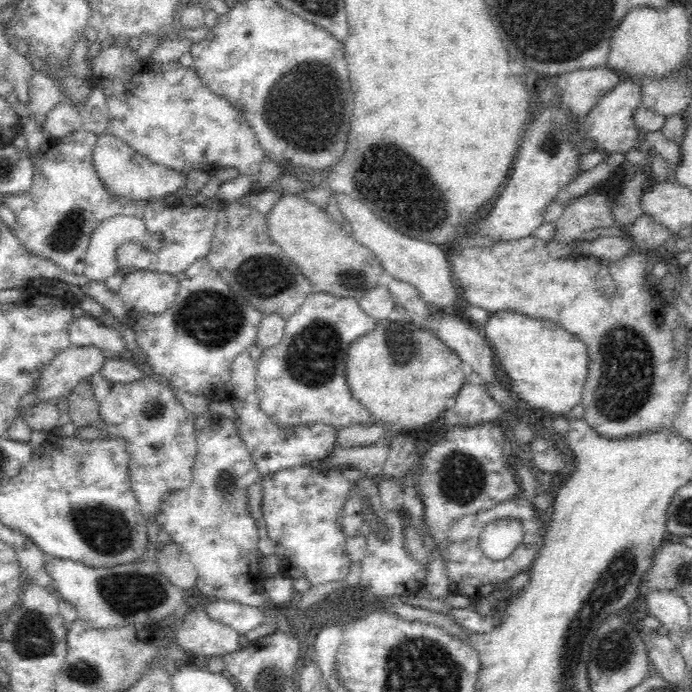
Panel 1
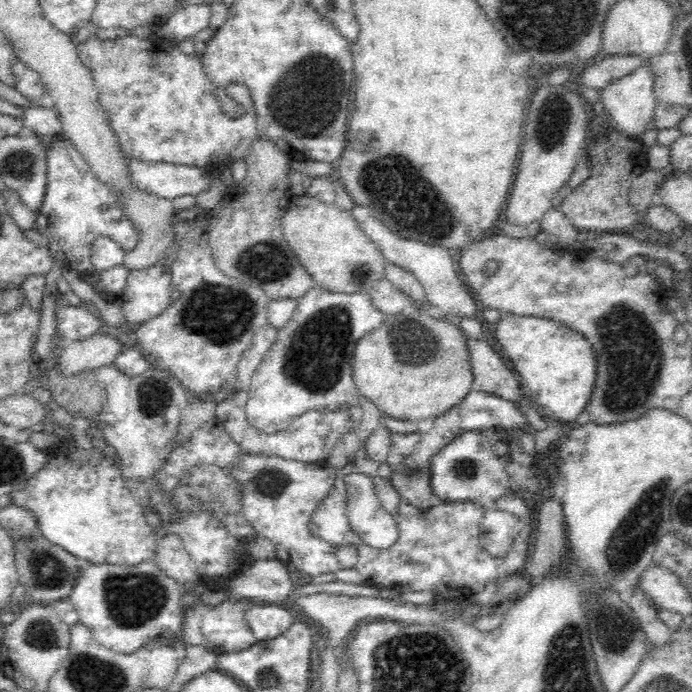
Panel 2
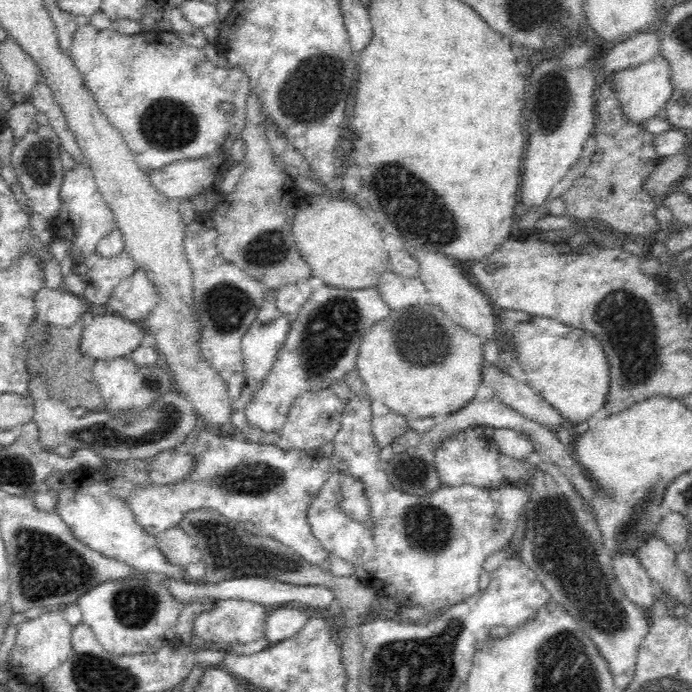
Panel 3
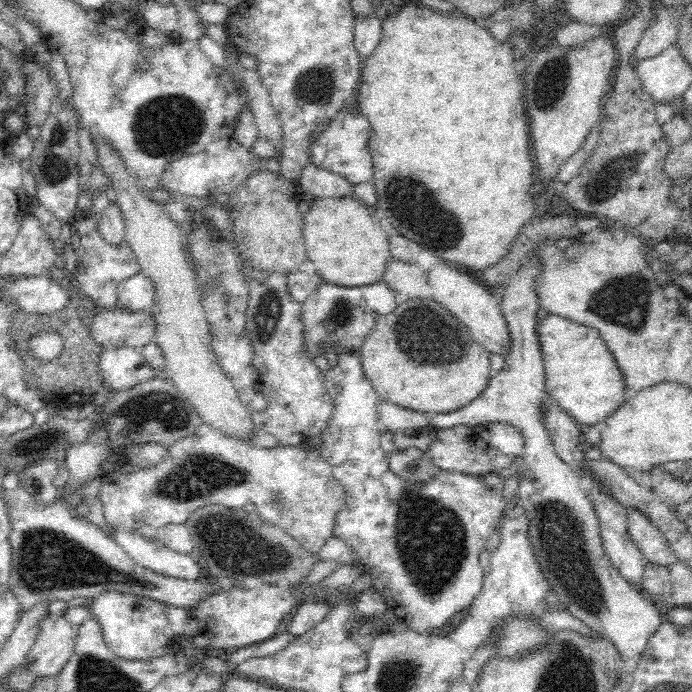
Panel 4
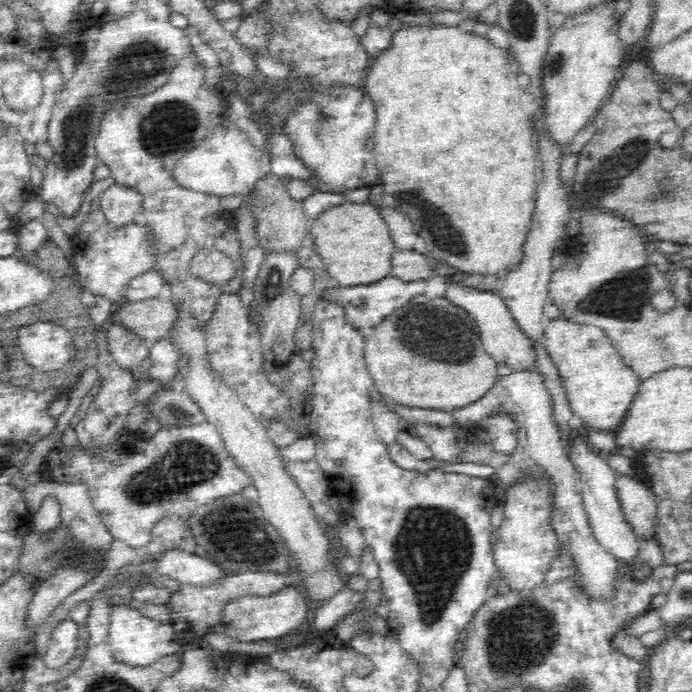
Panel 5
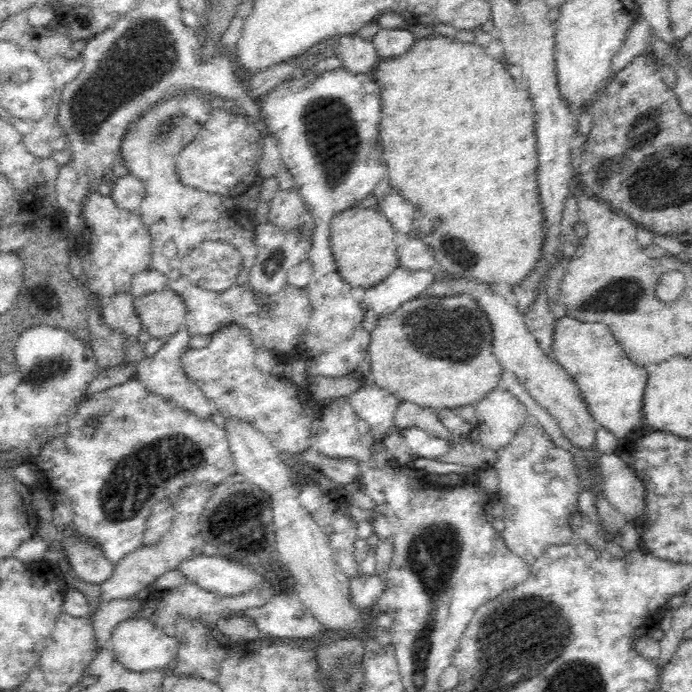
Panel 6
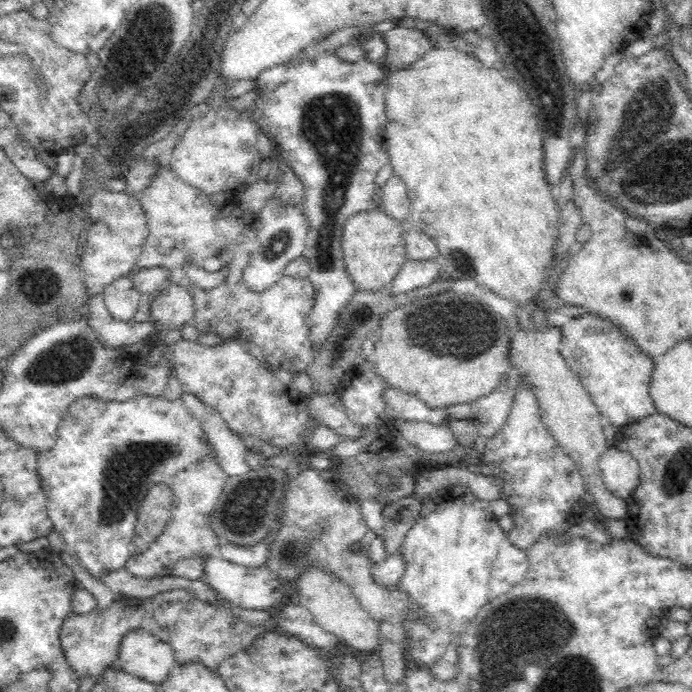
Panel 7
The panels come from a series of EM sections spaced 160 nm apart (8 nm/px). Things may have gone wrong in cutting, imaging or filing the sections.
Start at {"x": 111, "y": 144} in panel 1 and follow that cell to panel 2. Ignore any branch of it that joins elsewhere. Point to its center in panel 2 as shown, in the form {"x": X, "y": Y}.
{"x": 170, "y": 181}

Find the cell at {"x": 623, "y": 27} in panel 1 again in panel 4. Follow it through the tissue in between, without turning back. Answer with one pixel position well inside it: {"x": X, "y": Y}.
{"x": 594, "y": 0}

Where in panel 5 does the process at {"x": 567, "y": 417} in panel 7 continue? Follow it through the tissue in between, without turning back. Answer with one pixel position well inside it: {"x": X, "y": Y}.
{"x": 504, "y": 341}

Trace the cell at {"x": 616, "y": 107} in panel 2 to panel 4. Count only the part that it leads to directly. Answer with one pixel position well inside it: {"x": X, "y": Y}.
{"x": 668, "y": 76}

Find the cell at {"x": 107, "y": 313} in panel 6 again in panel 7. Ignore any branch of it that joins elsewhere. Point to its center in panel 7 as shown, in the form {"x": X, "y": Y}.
{"x": 121, "y": 297}

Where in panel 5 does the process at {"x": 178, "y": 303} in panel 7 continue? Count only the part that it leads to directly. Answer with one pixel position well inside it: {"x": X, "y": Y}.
{"x": 154, "y": 320}

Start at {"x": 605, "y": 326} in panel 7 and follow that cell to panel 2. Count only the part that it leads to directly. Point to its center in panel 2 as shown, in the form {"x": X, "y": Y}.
{"x": 558, "y": 366}

